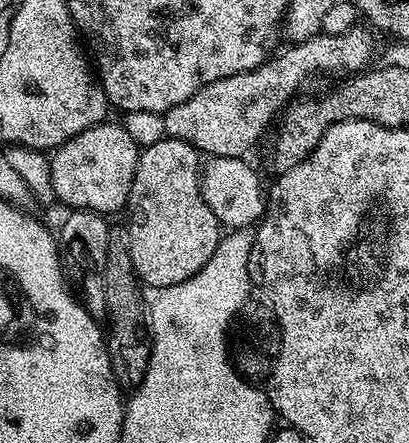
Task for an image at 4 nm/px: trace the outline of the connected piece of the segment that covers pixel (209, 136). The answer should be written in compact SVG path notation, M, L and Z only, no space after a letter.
M362 23L353 25L351 29L344 31L344 35L335 37L321 32L317 37L291 44L291 49L286 49L283 53L275 52L266 64L252 71L240 71L240 75L216 79L216 83L200 87L200 91L196 91L192 99L176 103L176 107L165 113L166 136L180 139L210 157L245 158L246 152L265 135L266 128L268 133L275 118L295 100L297 93L294 92L309 77L314 77L317 73L354 75L365 70L371 64L370 55L374 51L373 35L375 36Z

